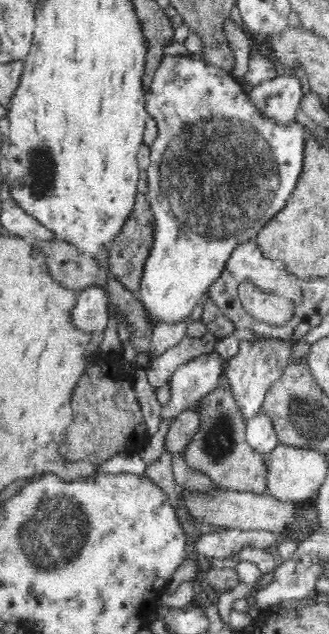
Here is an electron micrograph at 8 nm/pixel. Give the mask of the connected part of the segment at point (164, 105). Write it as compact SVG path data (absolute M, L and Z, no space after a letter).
M165 55L160 62L159 71L150 83L150 88L145 91L145 111L148 118L157 123L157 138L149 146L150 166L147 170L149 178L149 192L145 198L149 202L150 210L153 214L154 240L149 256L145 258L141 280L137 286L137 299L141 302L146 316L151 318L151 325L155 324L179 324L185 318L193 314L201 298L208 296L208 288L221 276L223 266L229 258L229 254L239 243L247 243L254 240L258 231L265 226L269 219L278 214L288 202L297 185L297 180L301 175L303 163L303 136L304 126L296 120L288 125L279 125L265 120L261 113L249 102L245 90L238 84L239 80L229 74L228 70L219 68L213 64L206 63L203 59L195 60L187 55Z

